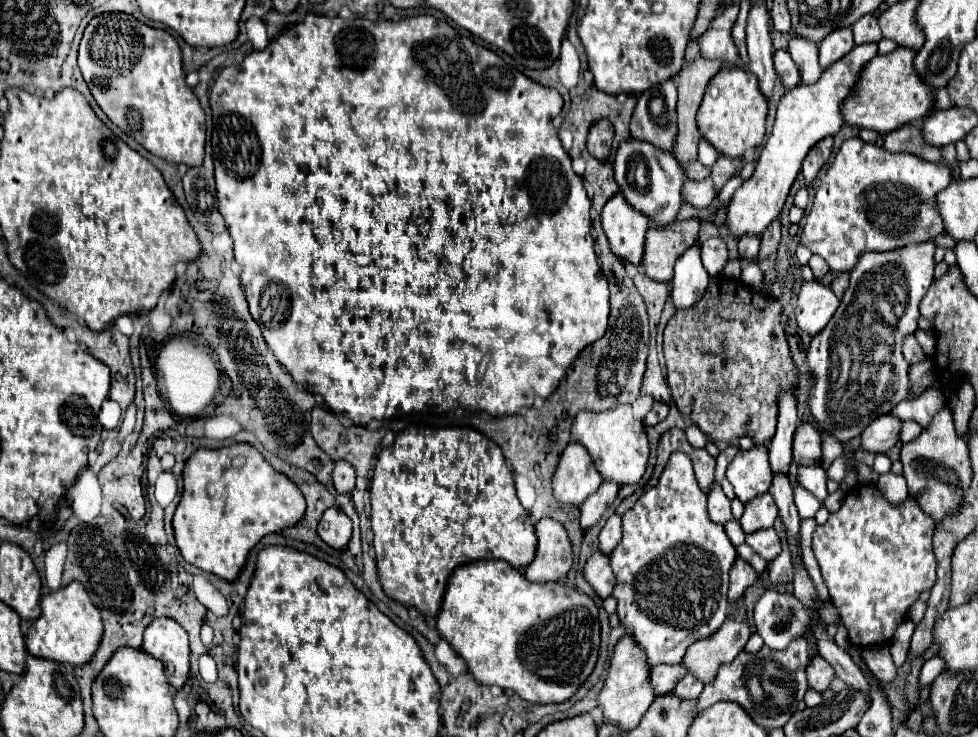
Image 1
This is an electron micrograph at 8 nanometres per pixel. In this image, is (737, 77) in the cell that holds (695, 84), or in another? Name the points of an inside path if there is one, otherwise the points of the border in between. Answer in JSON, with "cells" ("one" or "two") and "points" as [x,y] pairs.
{"cells":"two","points":[[702,137],[697,124],[697,114],[711,78],[725,64]]}

